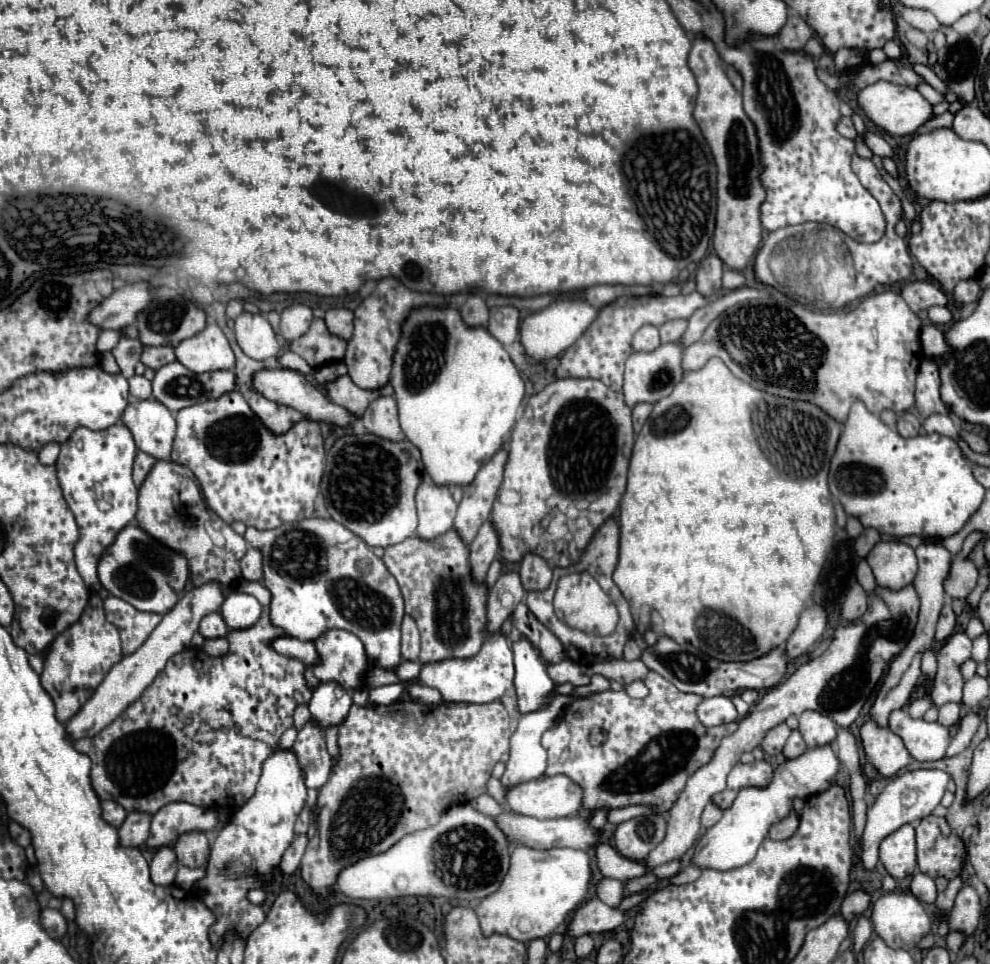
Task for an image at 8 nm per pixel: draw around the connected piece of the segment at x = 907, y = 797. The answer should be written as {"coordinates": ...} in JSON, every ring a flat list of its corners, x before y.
{"coordinates":[[918,769,918,771,906,771,898,777,894,777,884,791,876,797,874,805,868,807,866,811,866,827,862,833,862,851,860,851,860,861,866,869,874,869,878,863,878,847,882,839,886,839,890,833,900,829,906,823,918,823,924,817,928,817,934,807,940,803,946,785,948,785,950,775,940,769]]}

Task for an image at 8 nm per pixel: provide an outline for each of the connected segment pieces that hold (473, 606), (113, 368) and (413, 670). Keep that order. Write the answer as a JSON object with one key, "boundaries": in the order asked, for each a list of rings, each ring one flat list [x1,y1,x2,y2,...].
{"boundaries":[[[452,527,450,531,438,535,432,541,414,535,402,543,382,549,384,549,382,561,388,567,388,571,396,577,400,591,404,595,406,613,414,617,420,629,422,637,420,663,442,661,446,657,458,657,458,659,474,657,482,647,482,643,488,639,486,629,488,585,474,581,468,563,470,549,462,541,458,531]],[[110,351,102,353,102,357,100,357,100,367,102,367,102,371,106,371,106,373,118,373,118,371,120,371,118,365,116,365,116,361,114,361,114,355,112,355]],[[402,659,400,665,394,669,394,673,400,677,400,679,414,679,418,677,420,673,420,663,418,661,408,661,408,659]]]}

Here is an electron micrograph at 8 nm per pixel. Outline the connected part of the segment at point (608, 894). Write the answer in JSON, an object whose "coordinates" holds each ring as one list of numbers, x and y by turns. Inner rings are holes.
{"coordinates":[[602,879,596,887,598,899,604,901,610,907,618,907,620,901,624,899,624,881,618,879]]}

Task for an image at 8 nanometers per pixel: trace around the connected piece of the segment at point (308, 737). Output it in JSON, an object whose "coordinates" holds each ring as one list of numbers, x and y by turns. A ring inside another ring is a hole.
{"coordinates":[[308,721,300,731,294,743,294,753,306,773,306,787,320,789,332,769,332,757,326,751,326,741,320,725,316,721]]}

